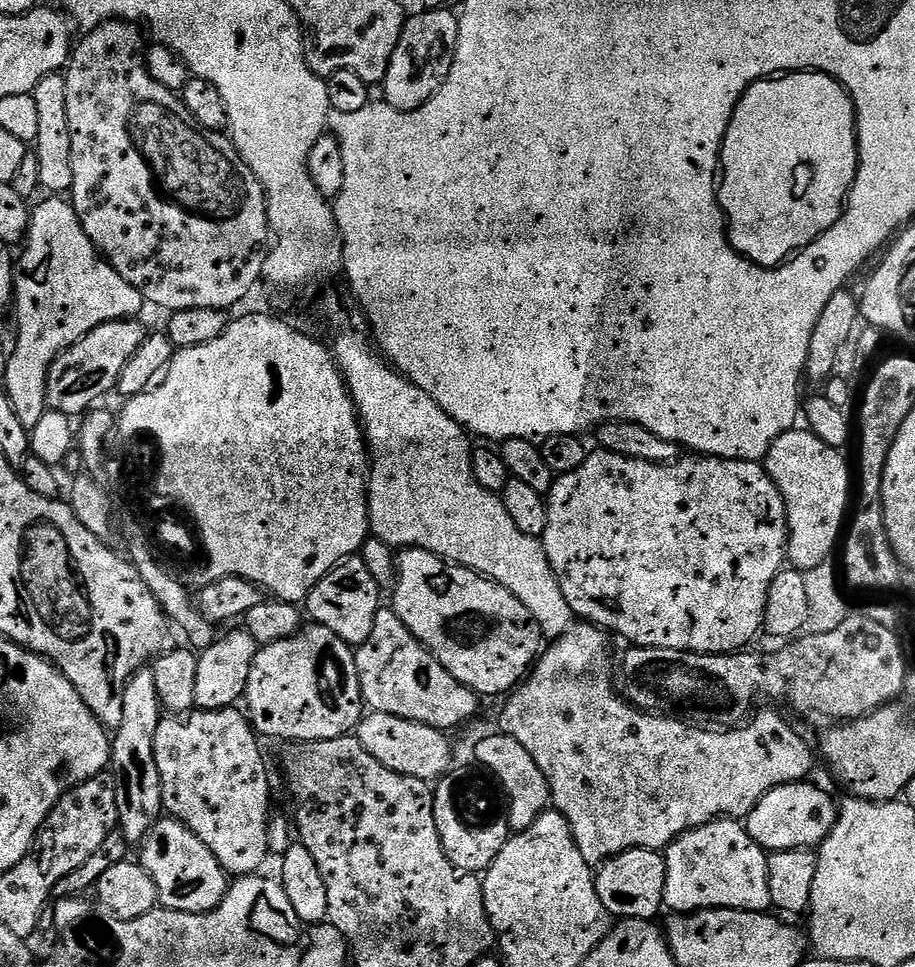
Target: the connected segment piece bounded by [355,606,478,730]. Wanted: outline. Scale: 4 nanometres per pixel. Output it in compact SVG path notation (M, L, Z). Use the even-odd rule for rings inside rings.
M382 606L374 618L374 626L370 630L370 638L366 638L364 644L355 649L356 669L360 679L360 694L369 709L382 714L394 714L398 718L406 718L410 722L422 722L426 726L434 726L441 730L456 728L459 724L464 724L476 712L478 697L462 682L458 682L430 654L424 645L420 644L406 630L406 626L398 618L398 614L392 611L391 607Z

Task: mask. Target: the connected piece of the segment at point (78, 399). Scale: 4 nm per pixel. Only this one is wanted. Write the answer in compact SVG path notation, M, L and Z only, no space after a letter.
M139 319L130 320L111 320L102 326L98 326L94 330L90 330L90 334L86 334L78 342L74 342L74 346L70 346L64 351L59 358L52 363L48 371L48 407L51 410L61 412L71 418L80 418L85 415L108 391L115 389L120 382L120 375L126 366L126 362L130 362L130 358L134 358L134 350L138 350L138 346L142 346L146 329L140 325Z

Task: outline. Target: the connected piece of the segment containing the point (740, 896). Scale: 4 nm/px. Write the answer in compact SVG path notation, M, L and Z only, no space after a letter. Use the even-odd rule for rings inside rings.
M739 819L711 820L700 828L684 832L666 849L666 890L664 908L672 914L698 912L701 908L733 908L743 912L768 912L772 908L768 881L769 853L750 838L747 827Z

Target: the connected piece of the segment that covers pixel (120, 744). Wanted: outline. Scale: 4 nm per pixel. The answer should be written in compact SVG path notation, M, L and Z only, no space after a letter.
M151 667L139 668L130 678L126 690L122 694L122 722L114 730L111 737L112 758L110 775L116 782L118 798L118 830L128 840L129 845L136 846L143 841L144 835L161 819L164 803L162 802L162 786L158 778L158 766L154 762L154 734L162 719L162 709L154 690L154 674Z

